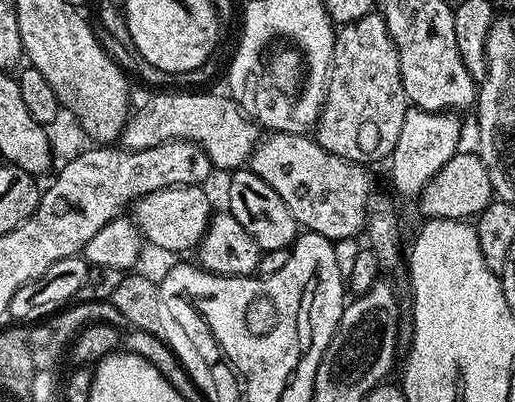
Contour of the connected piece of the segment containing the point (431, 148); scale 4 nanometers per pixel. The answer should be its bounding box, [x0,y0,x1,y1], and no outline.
[389,108,460,199]

